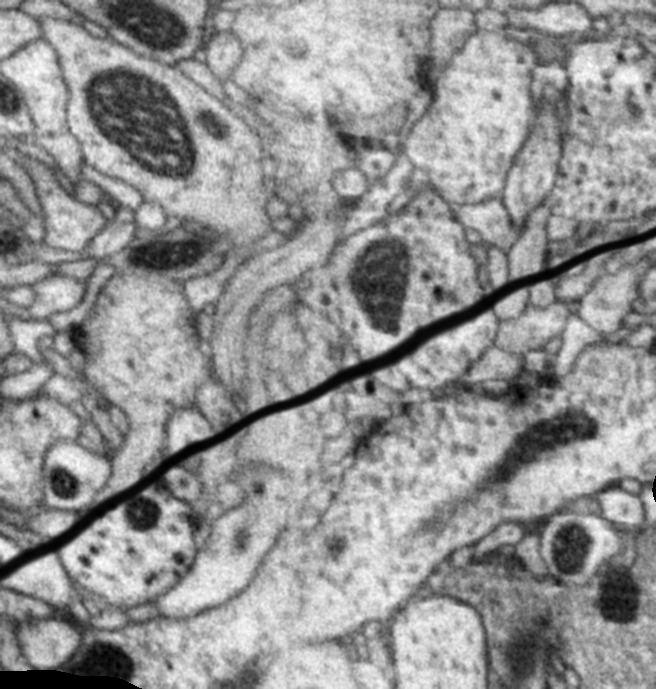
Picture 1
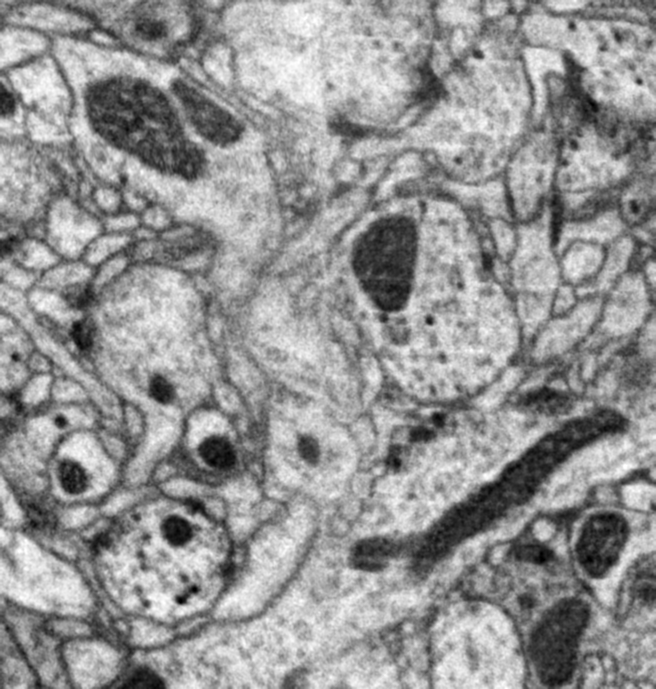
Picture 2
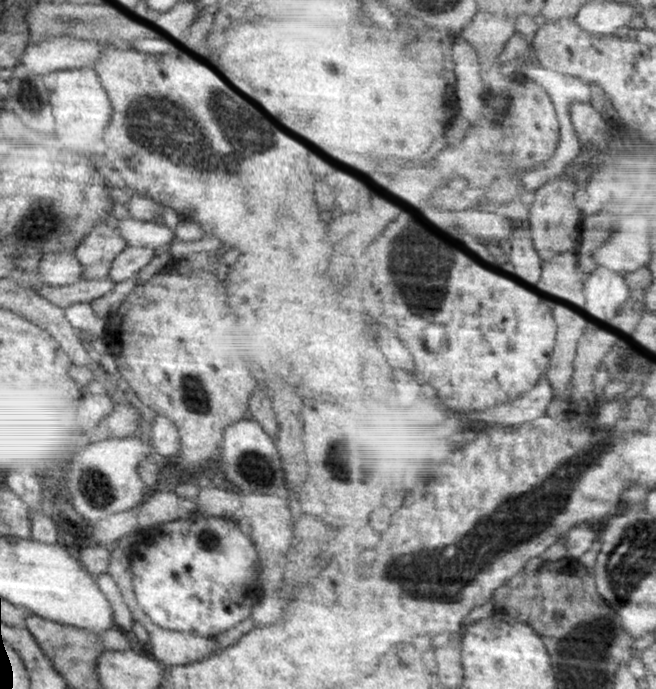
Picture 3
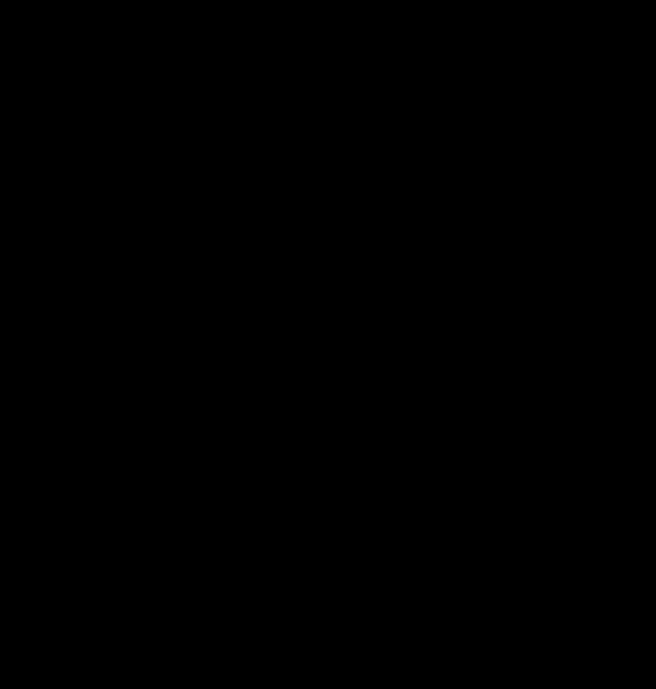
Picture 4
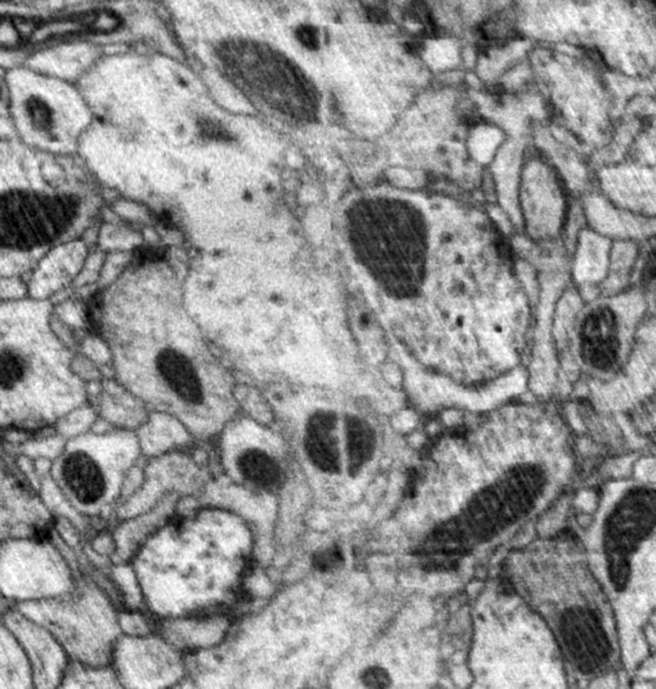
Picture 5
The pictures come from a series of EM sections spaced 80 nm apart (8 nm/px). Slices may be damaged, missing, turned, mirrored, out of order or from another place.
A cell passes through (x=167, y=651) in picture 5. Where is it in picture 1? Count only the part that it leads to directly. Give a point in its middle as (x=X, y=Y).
(x=47, y=644)

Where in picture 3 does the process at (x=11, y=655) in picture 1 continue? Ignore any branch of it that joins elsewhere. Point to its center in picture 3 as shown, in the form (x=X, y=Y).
(x=73, y=653)

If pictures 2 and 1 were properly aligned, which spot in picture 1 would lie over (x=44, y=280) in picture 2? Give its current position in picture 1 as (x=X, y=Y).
(x=36, y=279)

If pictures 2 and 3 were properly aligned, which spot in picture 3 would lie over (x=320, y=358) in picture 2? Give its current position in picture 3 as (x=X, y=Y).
(x=353, y=366)

